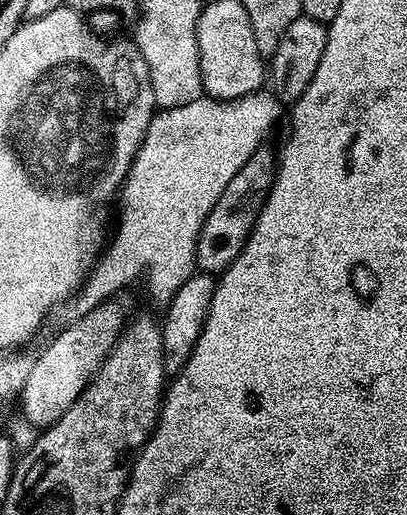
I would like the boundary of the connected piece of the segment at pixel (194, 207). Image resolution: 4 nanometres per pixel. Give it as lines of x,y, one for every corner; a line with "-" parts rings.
269,89
238,99
202,97
187,105
158,110
149,122
145,139
121,185
121,220
117,223
117,232
114,235
112,232
111,242
100,252
97,262
86,275
85,282
72,296
72,314
78,316
91,313
101,303
114,298
118,294
116,291
131,286
144,275
149,282
150,297
158,303
159,308
168,307
179,287
194,275
195,245
199,241
199,233
201,226
205,224
207,213
211,213
215,201
219,201
219,193
227,189
227,181
231,181
231,177
235,177
235,173
239,173
239,169
247,165
251,153
255,153
266,142
265,134
280,121
281,111
283,104

